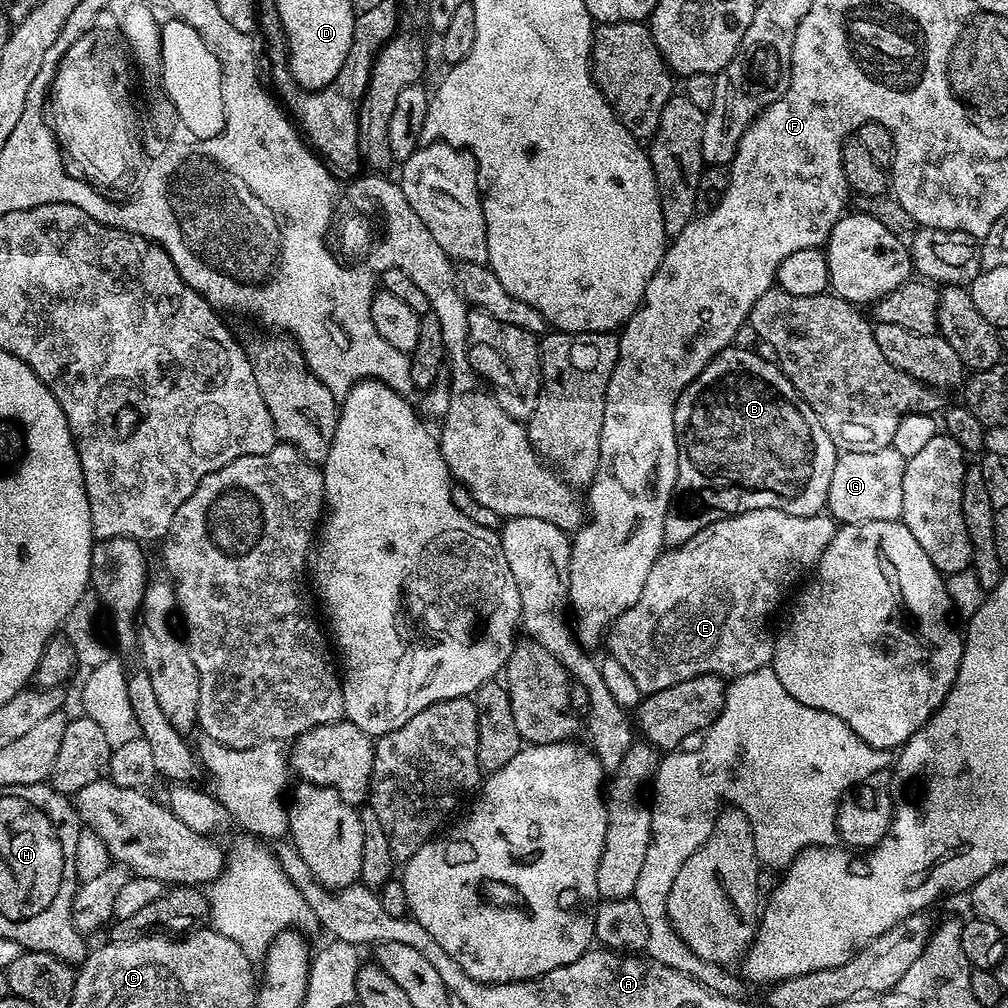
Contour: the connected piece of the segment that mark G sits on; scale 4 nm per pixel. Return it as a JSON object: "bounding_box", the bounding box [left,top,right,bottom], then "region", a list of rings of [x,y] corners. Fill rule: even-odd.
{"bounding_box":[827,449,906,524],"region":[[[896,449],[874,450],[874,454],[840,452],[836,457],[834,475],[830,477],[827,511],[833,520],[845,524],[887,524],[900,520],[902,514],[902,474],[906,459]]]}

